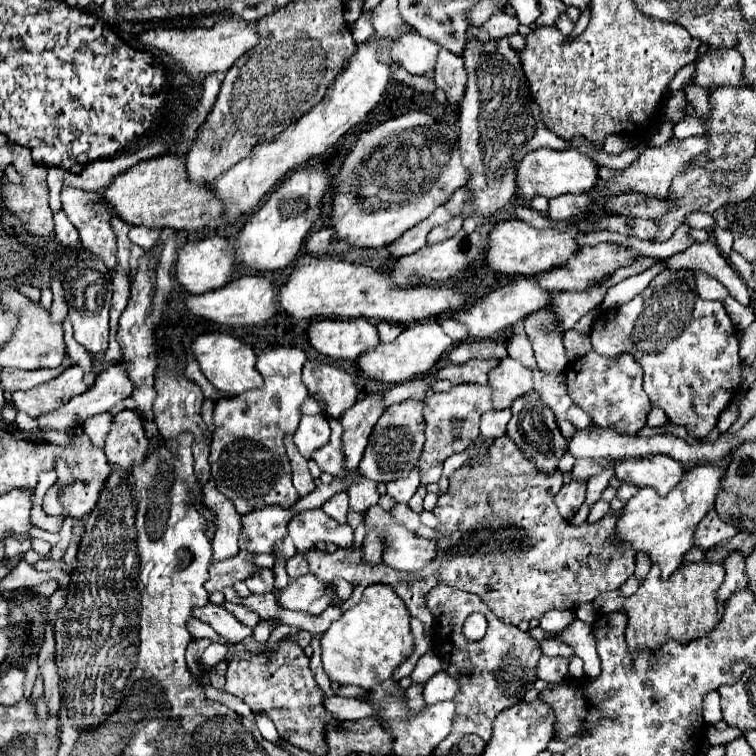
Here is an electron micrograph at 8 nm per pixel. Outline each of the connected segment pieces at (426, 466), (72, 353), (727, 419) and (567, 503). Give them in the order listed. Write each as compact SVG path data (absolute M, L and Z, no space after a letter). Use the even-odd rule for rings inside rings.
M459 384L453 386L449 392L445 394L427 394L425 398L425 446L423 446L423 454L419 460L419 468L421 468L421 484L427 486L431 482L439 482L441 478L441 466L443 460L455 452L463 452L467 446L471 446L475 442L475 438L479 436L479 420L481 414L487 410L493 410L493 402L491 402L491 386L485 384Z
M67 315L63 322L64 340L66 343L67 354L80 366L85 372L84 382L88 389L95 384L97 374L92 369L92 361L90 354L76 342L73 337L73 329L70 316Z
M729 404L729 408L725 408L725 412L723 412L721 418L719 418L719 424L717 424L719 432L721 432L721 434L727 432L729 426L731 426L735 420L737 420L737 408L735 408L735 404Z
M573 480L564 484L555 496L555 504L563 518L571 518L575 510L584 503L586 492L586 480Z

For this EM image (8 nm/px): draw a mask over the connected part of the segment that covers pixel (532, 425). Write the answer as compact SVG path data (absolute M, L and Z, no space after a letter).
M535 390L529 396L521 396L521 400L515 400L513 406L511 406L511 410L513 410L513 418L507 424L507 436L523 452L523 456L529 462L533 462L541 472L553 474L557 470L559 460L567 452L567 440L561 436L553 414L541 402L541 398L539 398L539 394Z

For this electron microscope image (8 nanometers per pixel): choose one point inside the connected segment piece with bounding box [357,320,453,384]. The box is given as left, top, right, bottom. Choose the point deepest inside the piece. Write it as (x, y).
(418, 347)

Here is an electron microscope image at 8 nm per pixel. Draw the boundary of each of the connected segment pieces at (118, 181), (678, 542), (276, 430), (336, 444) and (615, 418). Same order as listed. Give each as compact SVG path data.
M157 156L123 174L117 174L101 192L101 202L107 204L123 222L131 226L171 228L171 230L193 230L221 216L221 204L213 200L209 186L193 184L187 178L185 162L177 156Z
M699 464L689 468L667 496L657 496L651 488L641 488L619 516L619 538L629 542L635 552L649 552L651 562L661 566L661 578L667 580L693 548L693 534L701 518L715 510L715 498L723 490L723 480L725 470L719 464Z
M269 348L257 358L257 370L265 380L263 392L249 390L235 398L219 398L215 404L215 432L209 454L211 474L217 488L235 504L237 512L247 514L269 504L289 508L299 500L291 484L285 438L295 434L301 404L309 398L309 390L301 380L303 364L305 352L299 348Z
M335 418L329 419L329 425L331 428L331 440L329 440L329 444L325 444L323 448L313 452L313 460L325 472L333 472L333 474L359 474L359 472L345 472L341 468L341 432L343 432L343 428L341 428L340 420L335 420Z
M589 352L565 368L565 380L573 404L583 408L599 428L611 428L617 434L633 436L645 426L651 402L641 388L643 370L631 354L601 356L597 352Z

